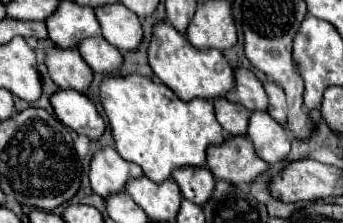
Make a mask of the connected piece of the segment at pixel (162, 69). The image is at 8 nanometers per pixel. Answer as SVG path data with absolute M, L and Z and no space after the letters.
M168 21L154 23L152 39L148 45L148 63L154 75L184 101L190 101L194 97L222 97L234 87L234 71L224 59L224 55L218 49L194 49L192 43L182 33L178 33Z

